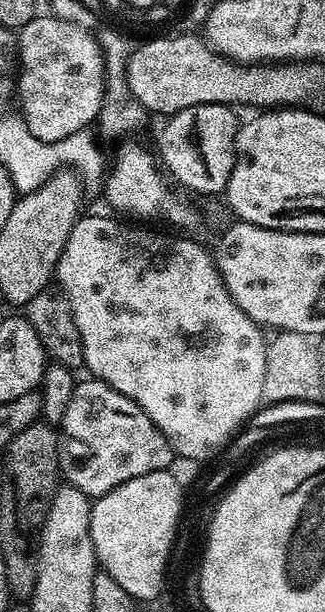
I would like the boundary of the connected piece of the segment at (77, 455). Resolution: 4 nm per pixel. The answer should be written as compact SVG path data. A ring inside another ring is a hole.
M97 380L89 381L79 381L75 385L72 401L68 403L68 412L64 412L64 420L60 423L58 461L61 477L93 500L101 498L109 490L128 480L136 480L136 476L144 476L157 470L170 470L170 461L175 461L176 458L174 449L156 428L156 424L148 420L146 413L132 400L128 400L128 396L116 392L108 384Z

